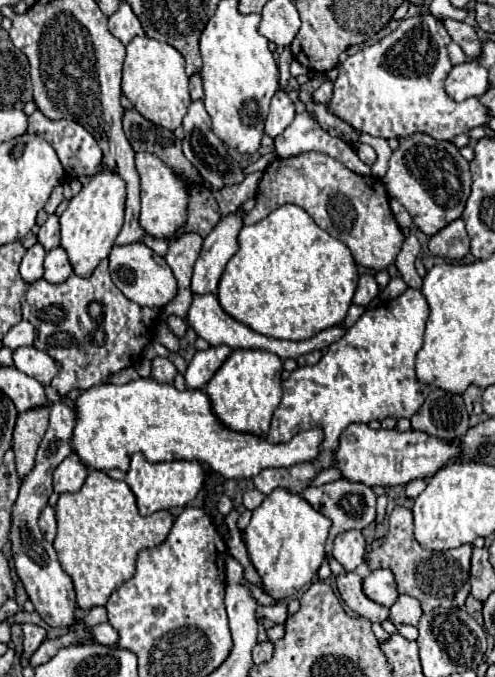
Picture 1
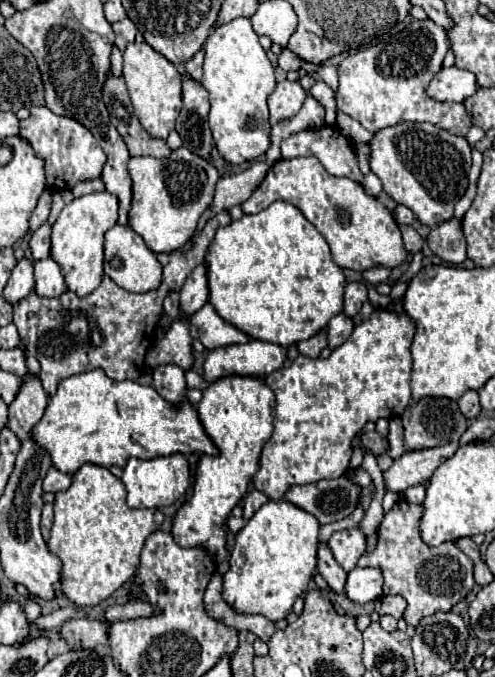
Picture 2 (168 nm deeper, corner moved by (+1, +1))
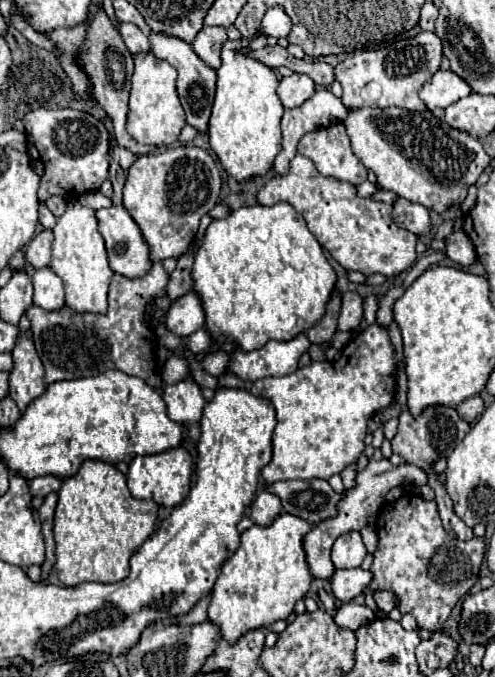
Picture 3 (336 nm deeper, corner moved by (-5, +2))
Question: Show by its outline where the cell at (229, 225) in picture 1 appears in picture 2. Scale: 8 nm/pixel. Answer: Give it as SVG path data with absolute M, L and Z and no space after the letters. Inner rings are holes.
M206 261L200 263L186 279L184 287L180 289L180 311L190 317L192 313L196 313L206 301L208 301L208 265Z

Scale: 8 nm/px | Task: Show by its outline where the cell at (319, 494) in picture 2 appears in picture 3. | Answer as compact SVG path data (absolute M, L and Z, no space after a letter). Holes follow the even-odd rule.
M282 480L266 484L266 490L276 494L282 510L316 524L336 516L336 504L342 494L336 494L326 480Z

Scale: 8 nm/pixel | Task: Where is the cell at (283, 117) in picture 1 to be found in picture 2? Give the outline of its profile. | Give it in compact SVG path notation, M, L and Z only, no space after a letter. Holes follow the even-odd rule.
M280 81L274 89L274 93L268 97L268 107L270 107L270 125L278 125L280 121L292 119L302 103L306 99L306 91L298 83L290 81Z

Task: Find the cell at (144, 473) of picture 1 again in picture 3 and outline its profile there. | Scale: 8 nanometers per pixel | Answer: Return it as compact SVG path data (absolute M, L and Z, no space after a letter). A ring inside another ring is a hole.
M176 446L158 454L148 454L148 456L136 456L130 462L130 472L128 472L128 488L134 498L138 500L154 500L156 504L162 506L178 506L184 502L184 498L190 492L190 480L194 472L194 462L192 456L188 454L186 448Z

